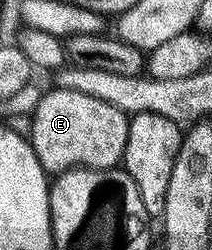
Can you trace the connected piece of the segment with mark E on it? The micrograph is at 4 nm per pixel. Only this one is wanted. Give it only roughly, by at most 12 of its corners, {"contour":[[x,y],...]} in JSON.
{"contour":[[48,88],[29,140],[43,172],[114,169],[128,114]]}

